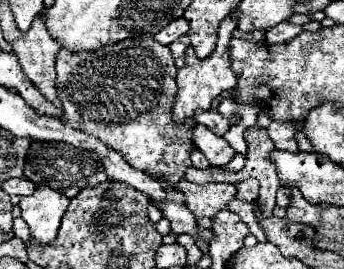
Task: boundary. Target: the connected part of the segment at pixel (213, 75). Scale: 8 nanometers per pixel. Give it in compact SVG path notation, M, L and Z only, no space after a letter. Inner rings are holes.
M227 16L221 26L219 26L219 40L217 40L217 48L213 50L211 56L207 58L197 58L195 50L189 46L187 52L185 52L185 58L187 58L187 64L179 70L177 74L177 86L179 86L179 92L177 92L177 100L175 100L175 106L173 106L173 116L177 122L183 122L187 118L193 116L193 112L197 108L203 108L203 110L209 110L211 108L211 102L215 96L219 96L221 92L225 90L231 90L233 86L237 86L237 76L235 72L231 70L231 60L229 60L229 44L231 44L231 38L233 38L233 32L237 30L237 20Z

